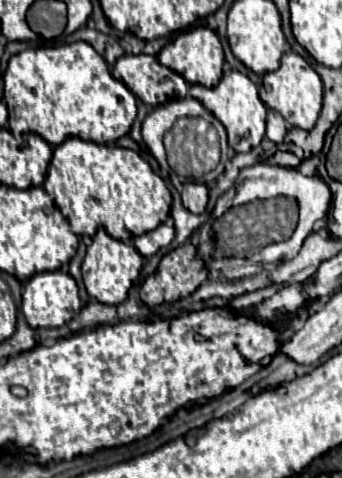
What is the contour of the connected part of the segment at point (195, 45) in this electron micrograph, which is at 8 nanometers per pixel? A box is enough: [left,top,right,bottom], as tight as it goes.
[158,26,224,88]

